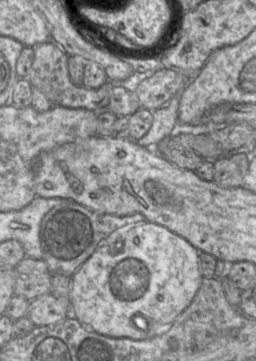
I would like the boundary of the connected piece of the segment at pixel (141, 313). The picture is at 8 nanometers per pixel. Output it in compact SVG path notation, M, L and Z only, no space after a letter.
M147 220L119 228L71 277L71 315L110 338L151 338L173 323L200 288L199 253L183 237Z

